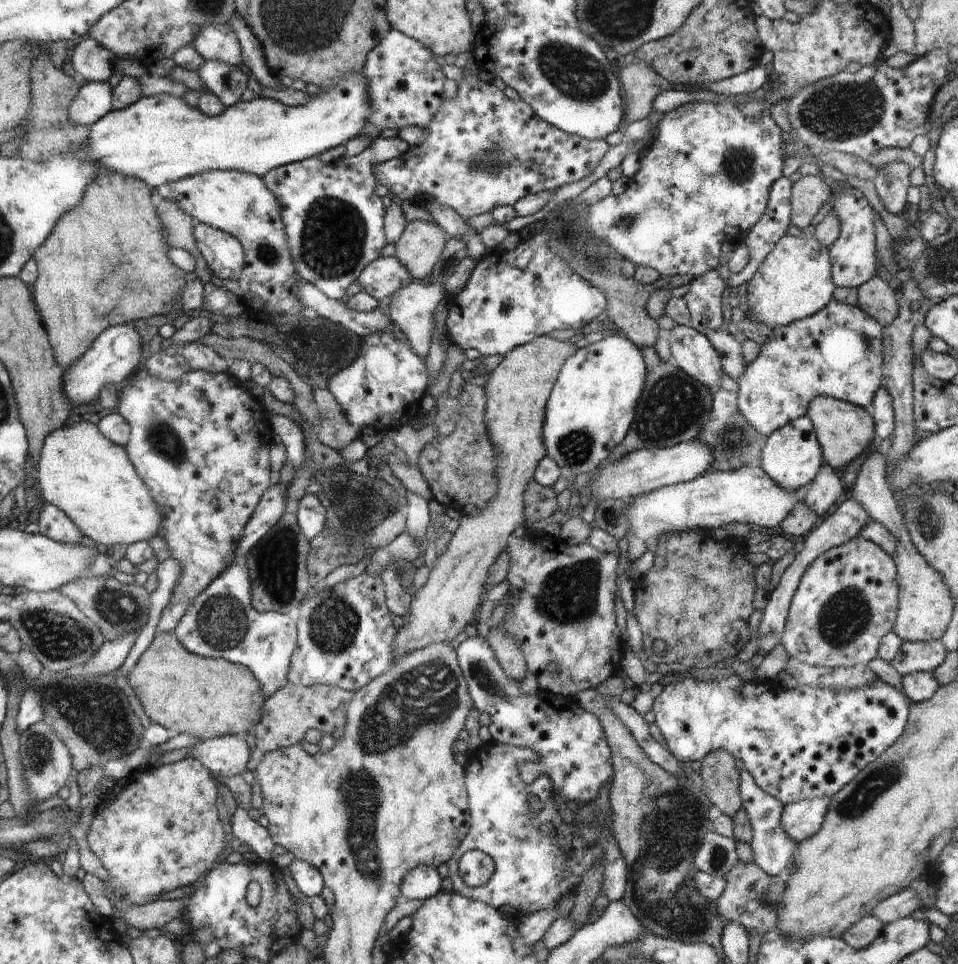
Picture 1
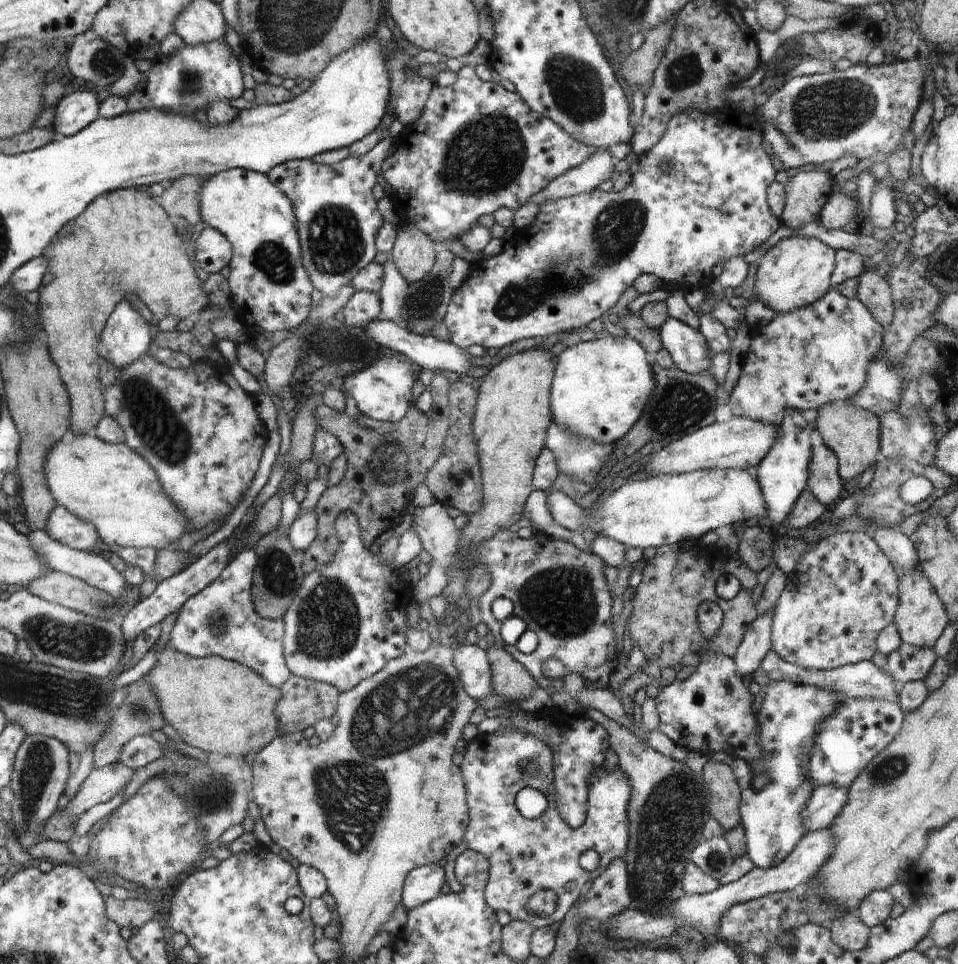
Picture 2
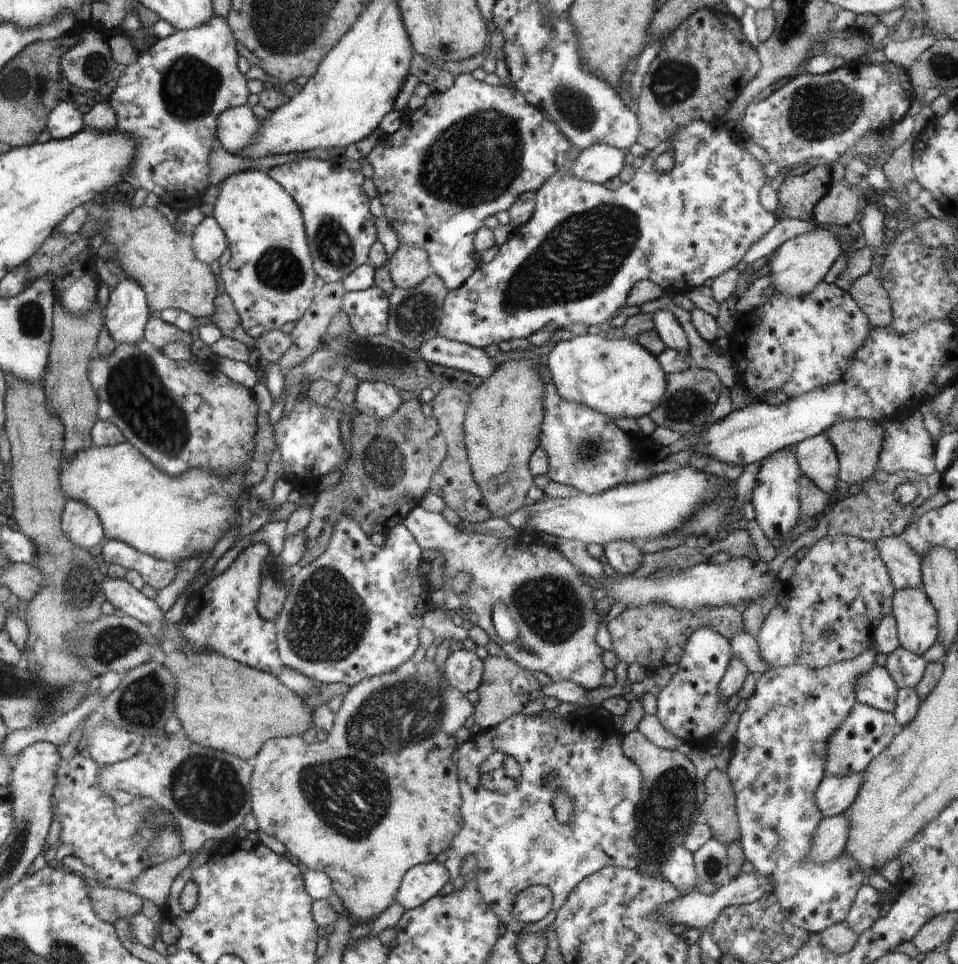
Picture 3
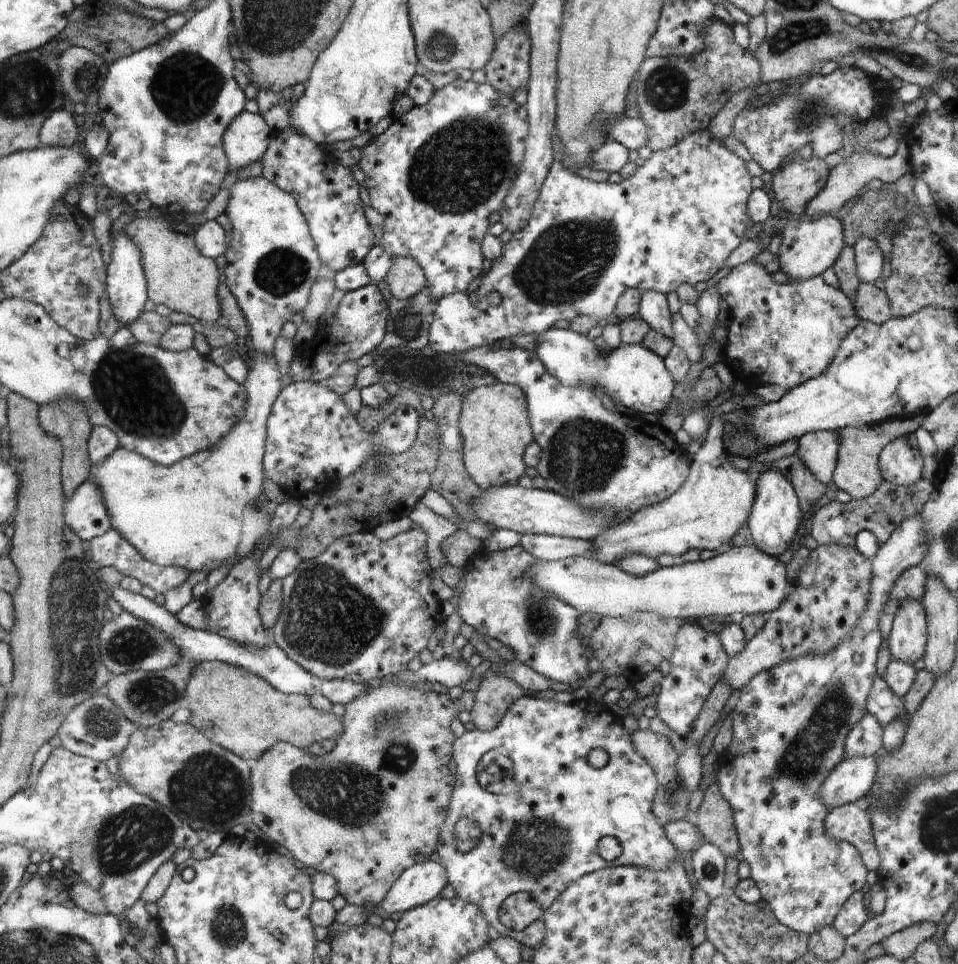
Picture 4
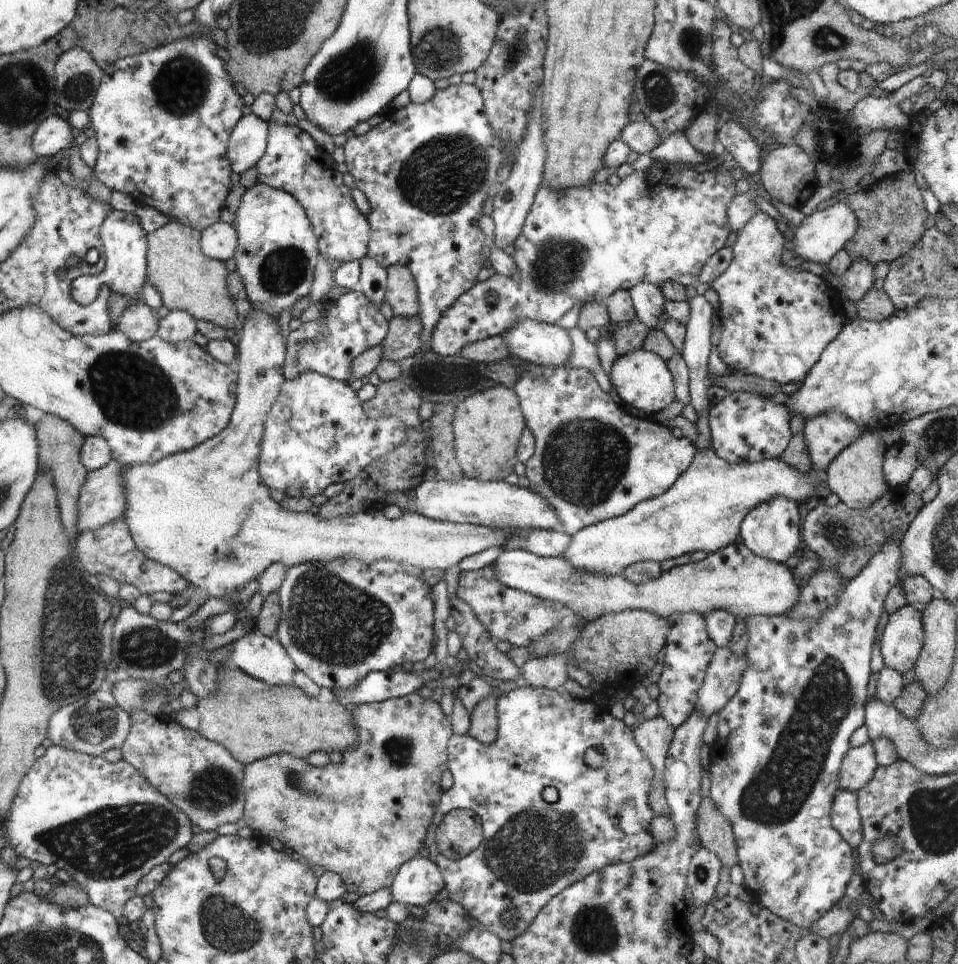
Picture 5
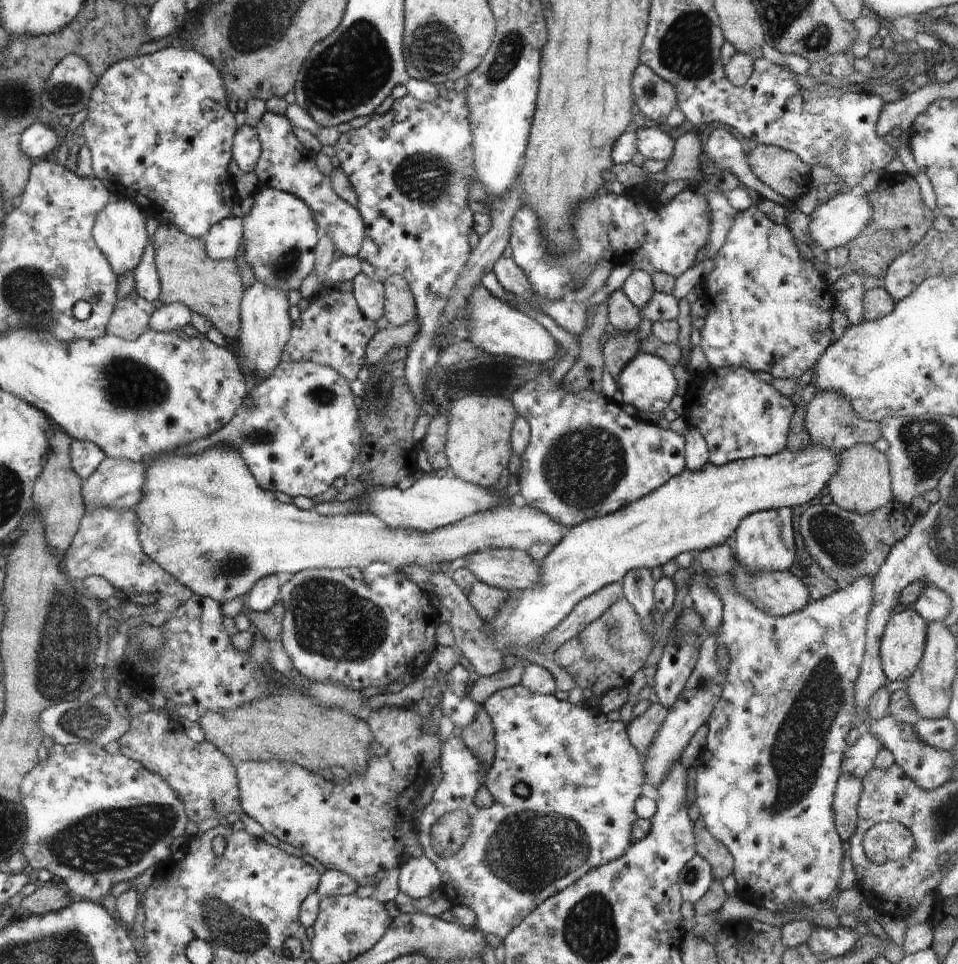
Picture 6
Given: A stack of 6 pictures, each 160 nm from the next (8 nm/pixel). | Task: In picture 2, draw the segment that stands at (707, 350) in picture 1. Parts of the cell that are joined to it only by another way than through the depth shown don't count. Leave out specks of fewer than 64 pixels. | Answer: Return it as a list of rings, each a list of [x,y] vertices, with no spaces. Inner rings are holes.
[[[668,317],[668,320],[659,328],[661,343],[672,357],[673,363],[681,371],[700,374],[710,371],[712,366],[712,352],[704,338],[704,335],[699,330],[694,330],[690,325],[684,324],[682,321]]]

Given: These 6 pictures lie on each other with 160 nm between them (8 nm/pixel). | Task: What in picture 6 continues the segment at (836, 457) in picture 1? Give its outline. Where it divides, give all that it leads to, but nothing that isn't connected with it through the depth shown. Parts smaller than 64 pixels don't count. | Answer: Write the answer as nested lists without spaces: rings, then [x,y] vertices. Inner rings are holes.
[[[871,444],[851,446],[839,454],[839,467],[827,486],[833,503],[841,509],[861,515],[879,509],[893,497],[886,454]]]

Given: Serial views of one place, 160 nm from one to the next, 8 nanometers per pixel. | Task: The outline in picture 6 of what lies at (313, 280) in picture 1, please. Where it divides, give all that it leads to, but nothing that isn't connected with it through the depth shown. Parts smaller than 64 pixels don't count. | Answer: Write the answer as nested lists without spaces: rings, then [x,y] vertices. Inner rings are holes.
[[[266,111],[254,127],[261,142],[261,153],[254,170],[260,188],[280,189],[305,200],[318,224],[318,234],[325,234],[333,242],[335,250],[340,250],[342,254],[358,256],[366,238],[366,221],[358,208],[334,192],[330,176],[320,174],[320,170],[314,168],[317,152],[300,144],[286,115]]]

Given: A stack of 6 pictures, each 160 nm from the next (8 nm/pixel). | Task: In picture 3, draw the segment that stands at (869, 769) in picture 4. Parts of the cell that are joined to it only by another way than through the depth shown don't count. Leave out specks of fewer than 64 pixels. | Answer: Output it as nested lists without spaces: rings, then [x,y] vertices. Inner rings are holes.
[[[864,773],[846,776],[825,776],[817,786],[815,803],[818,812],[826,818],[847,814],[862,786]]]

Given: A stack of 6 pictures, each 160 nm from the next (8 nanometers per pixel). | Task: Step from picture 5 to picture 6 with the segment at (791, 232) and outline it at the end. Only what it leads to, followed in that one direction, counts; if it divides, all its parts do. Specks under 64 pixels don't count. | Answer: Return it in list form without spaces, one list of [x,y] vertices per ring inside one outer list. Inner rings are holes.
[[[858,190],[850,193],[834,195],[825,198],[823,204],[818,205],[812,214],[809,214],[809,233],[814,245],[820,246],[828,252],[838,247],[844,247],[849,240],[856,238],[866,226],[871,215],[871,208]]]

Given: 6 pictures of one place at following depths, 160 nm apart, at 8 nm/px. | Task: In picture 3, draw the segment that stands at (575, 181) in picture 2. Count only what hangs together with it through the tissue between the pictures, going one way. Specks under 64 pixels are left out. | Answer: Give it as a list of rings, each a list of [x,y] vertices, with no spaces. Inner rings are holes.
[[[596,143],[579,151],[579,157],[569,163],[568,170],[576,178],[603,185],[619,176],[625,156],[626,152],[619,148]]]

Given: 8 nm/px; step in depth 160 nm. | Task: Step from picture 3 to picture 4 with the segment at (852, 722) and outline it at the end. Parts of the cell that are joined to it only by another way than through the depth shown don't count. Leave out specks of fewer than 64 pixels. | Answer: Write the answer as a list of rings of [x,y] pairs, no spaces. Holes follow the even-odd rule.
[[[869,712],[847,734],[844,752],[845,758],[872,757],[880,754],[883,748],[883,729]]]

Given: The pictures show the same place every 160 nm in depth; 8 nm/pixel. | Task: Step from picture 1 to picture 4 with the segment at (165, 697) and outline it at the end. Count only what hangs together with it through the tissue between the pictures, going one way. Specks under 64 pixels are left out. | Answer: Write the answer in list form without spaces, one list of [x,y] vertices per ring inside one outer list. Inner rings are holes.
[[[222,661],[198,663],[192,669],[182,700],[186,700],[190,711],[188,723],[199,729],[204,736],[208,736],[212,742],[228,749],[230,752],[236,753],[239,757],[252,760],[252,762],[266,755],[275,746],[276,742],[286,741],[306,749],[312,743],[321,743],[329,738],[339,738],[344,728],[342,720],[337,715],[332,712],[320,712],[311,704],[309,697],[281,693],[266,679],[252,674],[248,669],[229,665]]]

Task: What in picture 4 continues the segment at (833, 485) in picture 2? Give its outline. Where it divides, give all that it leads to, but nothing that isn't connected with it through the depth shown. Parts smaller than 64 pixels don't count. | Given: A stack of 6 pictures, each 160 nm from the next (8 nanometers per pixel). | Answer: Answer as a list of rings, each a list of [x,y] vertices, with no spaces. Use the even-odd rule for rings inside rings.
[[[835,431],[809,432],[798,439],[797,455],[808,470],[827,486],[837,465],[839,438]]]

